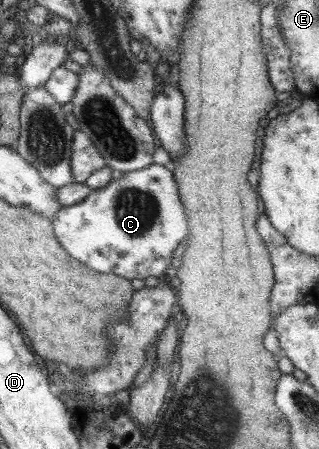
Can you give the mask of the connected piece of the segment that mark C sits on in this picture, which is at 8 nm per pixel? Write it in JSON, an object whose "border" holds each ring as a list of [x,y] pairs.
{"border":[[[152,164],[140,170],[123,173],[106,187],[91,190],[86,199],[70,207],[63,206],[52,217],[52,228],[60,245],[74,259],[101,274],[114,274],[129,280],[157,277],[167,279],[173,272],[182,245],[188,237],[188,217],[182,205],[173,170]]]}

